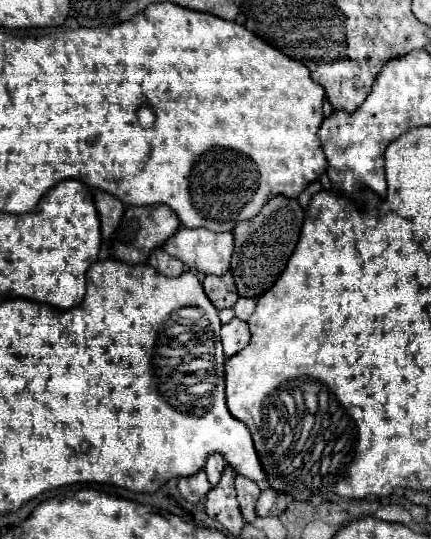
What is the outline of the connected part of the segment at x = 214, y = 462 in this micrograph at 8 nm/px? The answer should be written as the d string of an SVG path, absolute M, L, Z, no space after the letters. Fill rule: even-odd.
M214 452L214 454L210 454L210 456L206 458L206 468L204 468L204 470L206 470L208 480L210 480L212 486L218 484L218 478L220 478L224 466L226 466L226 460L224 460L224 456L222 456L220 452Z

